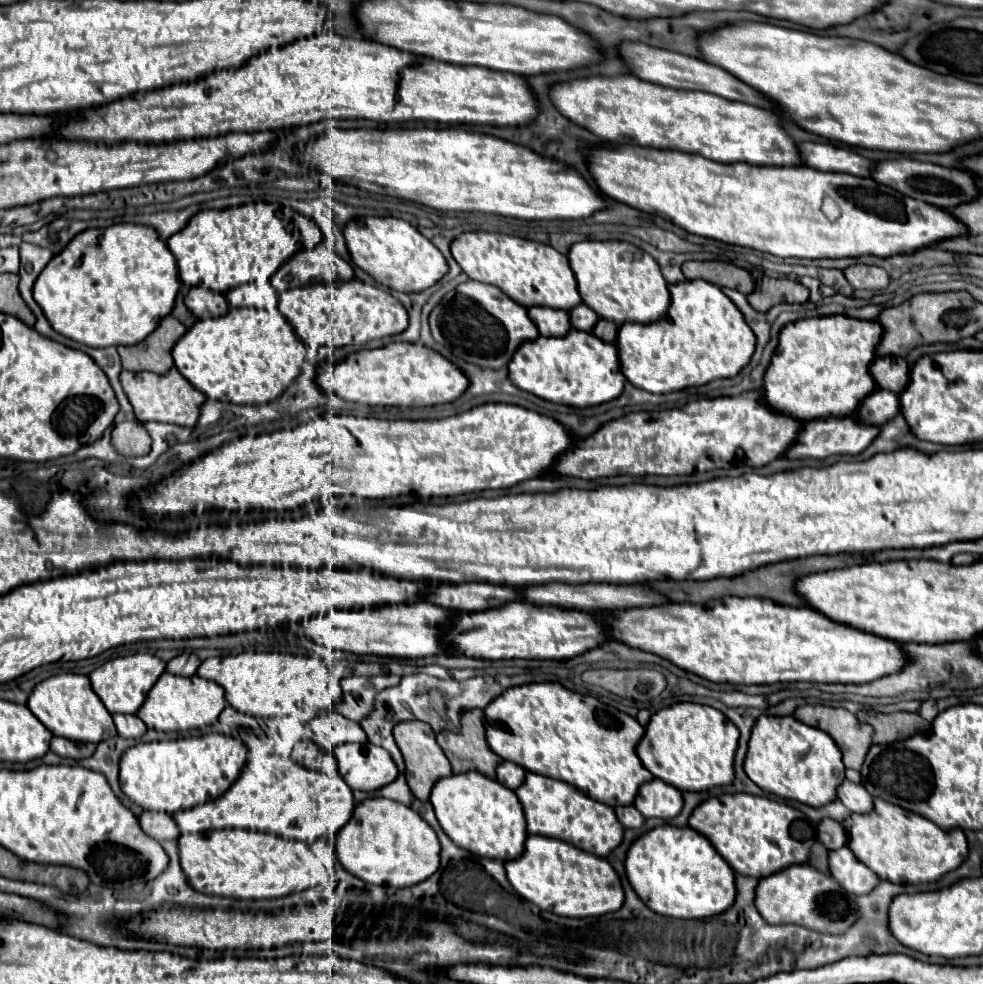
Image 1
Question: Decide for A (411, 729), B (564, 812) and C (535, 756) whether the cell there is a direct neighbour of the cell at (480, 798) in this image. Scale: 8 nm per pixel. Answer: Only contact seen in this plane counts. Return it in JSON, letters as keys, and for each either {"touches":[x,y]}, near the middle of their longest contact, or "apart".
{"A":{"touches":[435,784]},"B":{"touches":[522,810]},"C":"apart"}

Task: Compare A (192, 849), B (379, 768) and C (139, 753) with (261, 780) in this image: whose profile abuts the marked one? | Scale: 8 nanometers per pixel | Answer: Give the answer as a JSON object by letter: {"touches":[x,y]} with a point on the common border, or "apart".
{"A":{"touches":[245,831]},"B":{"touches":[346,783]},"C":{"touches":[216,797]}}

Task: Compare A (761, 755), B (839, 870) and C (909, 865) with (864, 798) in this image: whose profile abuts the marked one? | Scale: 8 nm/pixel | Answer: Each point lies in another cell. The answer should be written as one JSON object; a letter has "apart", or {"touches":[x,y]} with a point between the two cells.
{"A":{"touches":[837,788]},"B":"apart","C":{"touches":[865,812]}}

